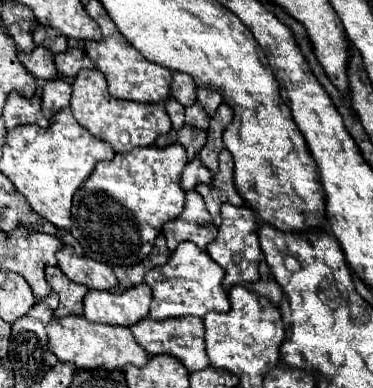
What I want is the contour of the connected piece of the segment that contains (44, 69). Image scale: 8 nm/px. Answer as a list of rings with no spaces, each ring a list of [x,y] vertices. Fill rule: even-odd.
[[[37,46],[33,52],[19,54],[19,60],[23,62],[23,66],[37,78],[37,80],[51,80],[57,76],[55,70],[55,62],[53,62],[53,52],[49,52],[47,48]]]

